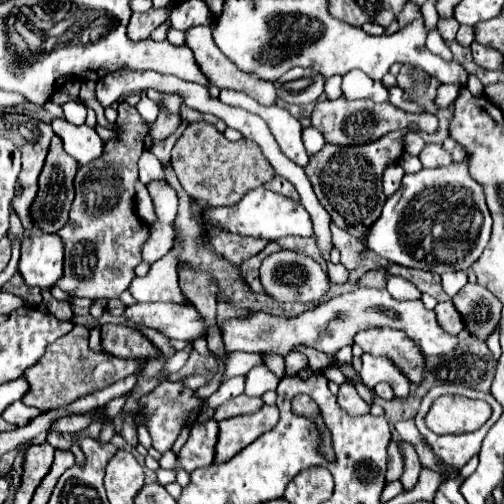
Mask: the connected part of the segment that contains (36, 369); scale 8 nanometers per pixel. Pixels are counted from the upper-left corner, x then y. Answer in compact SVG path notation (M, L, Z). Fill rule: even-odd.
M76 324L66 336L62 336L60 340L52 342L46 348L46 354L40 358L38 364L24 372L24 376L30 382L30 392L22 398L22 402L28 406L36 406L40 410L60 408L78 400L80 396L92 394L94 390L102 390L112 382L118 382L138 370L140 370L138 360L126 360L92 352L88 348L88 328Z

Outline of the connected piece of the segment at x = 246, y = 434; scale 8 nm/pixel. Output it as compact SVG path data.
M264 406L254 414L236 416L236 418L218 422L220 434L216 444L216 464L236 456L242 448L252 444L256 438L270 432L276 426L276 422L278 422L276 406Z

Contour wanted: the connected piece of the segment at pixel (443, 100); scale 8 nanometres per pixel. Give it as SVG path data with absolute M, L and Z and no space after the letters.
M442 84L437 90L435 105L438 110L447 108L458 96L459 84Z

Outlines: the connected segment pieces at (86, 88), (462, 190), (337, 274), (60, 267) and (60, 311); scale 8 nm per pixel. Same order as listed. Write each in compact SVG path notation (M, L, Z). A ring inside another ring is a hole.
M83 80L81 82L79 96L82 102L85 102L85 106L93 108L93 110L96 112L97 124L107 127L106 118L102 116L102 106L95 97L95 86L95 82Z
M464 160L460 164L450 164L446 168L432 168L432 170L422 168L416 174L406 174L402 178L402 186L386 200L380 218L376 220L376 224L372 224L372 228L368 228L368 232L364 232L360 242L366 250L376 252L388 262L444 274L444 272L468 270L480 258L490 238L490 226L492 218L484 202L482 186L468 174L468 164ZM468 232L472 232L472 240L466 240Z
M328 264L328 274L330 274L330 280L338 282L338 284L346 284L346 280L348 280L348 274L346 274L344 266L332 266L332 264Z
M34 234L22 240L20 274L28 286L52 288L64 274L64 244L58 234Z
M42 290L42 300L44 300L44 304L48 306L48 310L56 316L56 318L68 318L68 320L72 320L72 310L70 310L70 304L68 302L58 302L48 290Z

